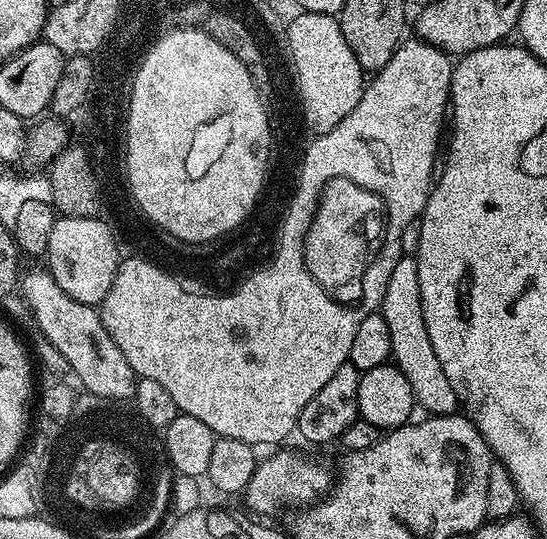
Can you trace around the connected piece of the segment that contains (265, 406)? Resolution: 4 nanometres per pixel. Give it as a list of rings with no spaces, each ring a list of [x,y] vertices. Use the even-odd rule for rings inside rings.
[[[404,38],[396,47],[393,57],[389,57],[389,65],[385,65],[381,70],[370,76],[369,82],[364,86],[361,93],[361,101],[357,101],[353,113],[349,113],[349,117],[345,117],[345,121],[341,121],[341,125],[329,129],[323,135],[316,135],[316,144],[311,147],[309,152],[305,153],[303,157],[305,166],[302,186],[299,186],[298,198],[295,198],[289,218],[286,221],[286,227],[283,227],[282,251],[279,252],[278,262],[275,262],[272,268],[268,268],[267,279],[259,279],[259,287],[247,287],[240,295],[234,295],[233,301],[230,301],[230,299],[224,301],[199,300],[194,299],[191,295],[183,294],[183,291],[179,290],[179,286],[176,286],[175,282],[167,280],[163,269],[145,274],[139,263],[120,262],[115,271],[113,285],[101,304],[103,324],[109,333],[109,337],[113,337],[113,341],[117,341],[117,349],[121,349],[121,353],[125,353],[125,361],[129,361],[129,365],[135,370],[139,379],[152,379],[160,383],[173,396],[173,401],[177,401],[182,414],[197,417],[197,421],[209,425],[209,429],[213,429],[213,433],[220,439],[236,439],[252,445],[260,445],[259,443],[279,443],[290,431],[292,434],[296,430],[301,417],[301,409],[305,409],[305,405],[309,405],[309,401],[313,401],[313,397],[327,384],[329,377],[333,377],[333,373],[337,373],[337,369],[341,369],[341,365],[349,362],[349,349],[353,349],[353,336],[357,334],[361,321],[365,321],[368,313],[375,313],[380,310],[385,297],[385,285],[389,285],[389,277],[393,274],[393,268],[397,266],[397,261],[404,258],[401,249],[401,233],[405,233],[405,225],[409,225],[409,221],[419,219],[427,208],[427,198],[431,195],[433,176],[437,171],[435,154],[439,151],[439,134],[443,131],[443,119],[445,123],[445,116],[448,114],[451,98],[452,56],[442,51],[441,48],[426,43],[424,39],[410,38]],[[333,178],[348,178],[349,181],[355,182],[357,186],[371,190],[383,199],[383,206],[386,208],[385,234],[382,237],[377,254],[370,260],[365,269],[361,306],[336,303],[332,300],[323,291],[321,285],[307,272],[306,262],[303,260],[303,242],[306,241],[307,230],[314,219],[316,209],[318,209],[320,191]]]

